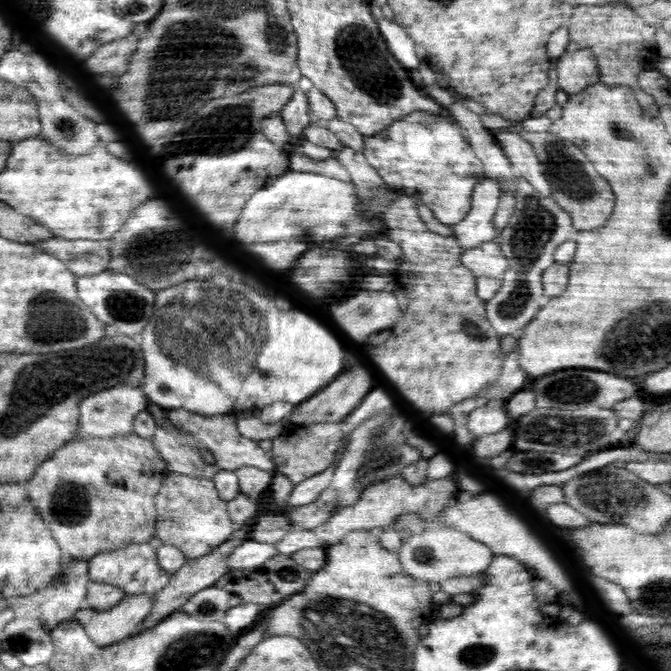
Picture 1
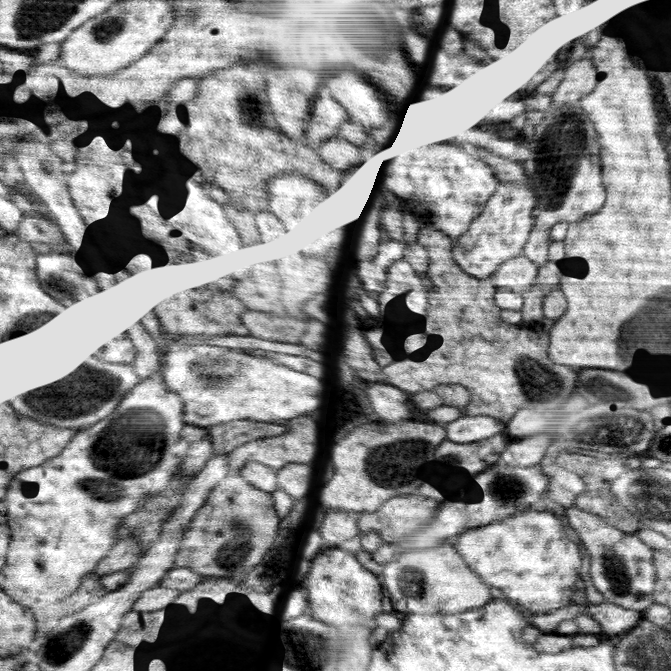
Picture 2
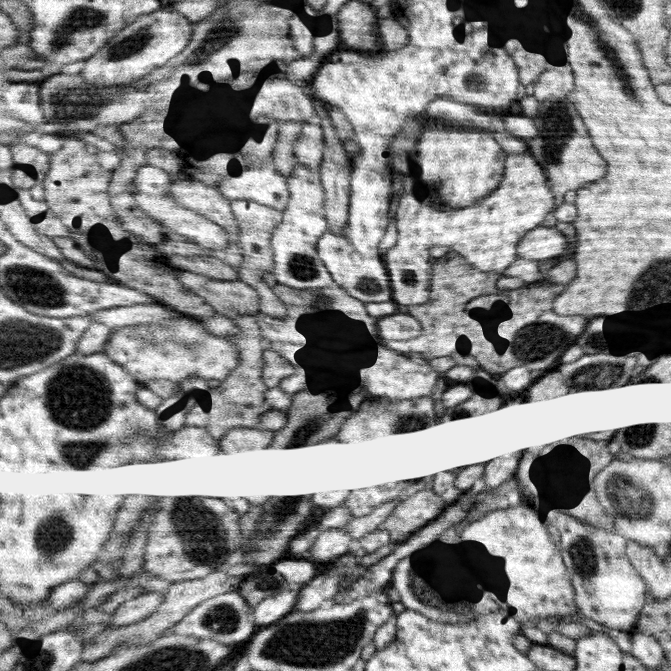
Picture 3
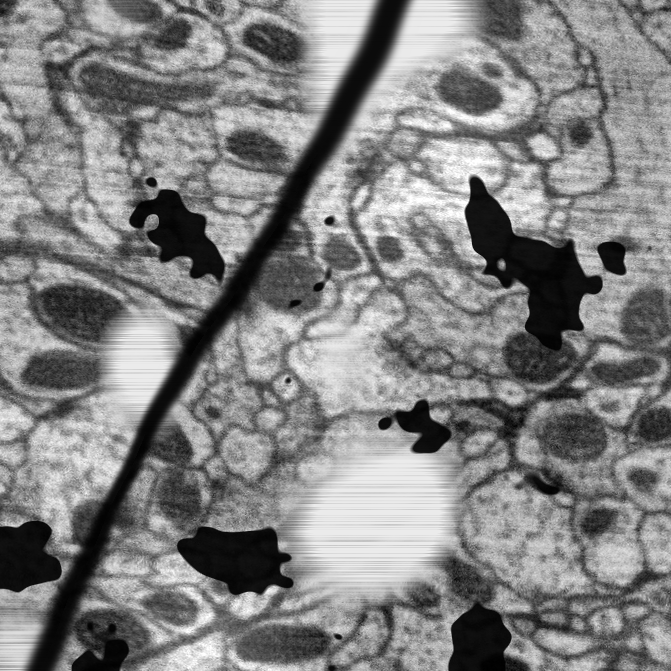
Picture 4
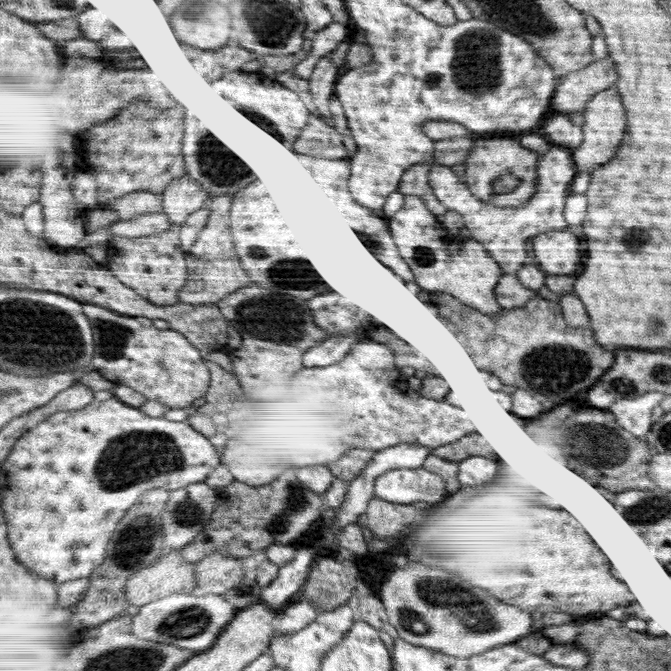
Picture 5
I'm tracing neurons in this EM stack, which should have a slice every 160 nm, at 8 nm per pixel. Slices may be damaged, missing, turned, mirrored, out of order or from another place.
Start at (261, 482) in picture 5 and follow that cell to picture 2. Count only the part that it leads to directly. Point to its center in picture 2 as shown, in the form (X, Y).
(299, 480)

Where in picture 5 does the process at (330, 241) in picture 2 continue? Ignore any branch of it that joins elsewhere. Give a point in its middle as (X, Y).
(146, 225)

